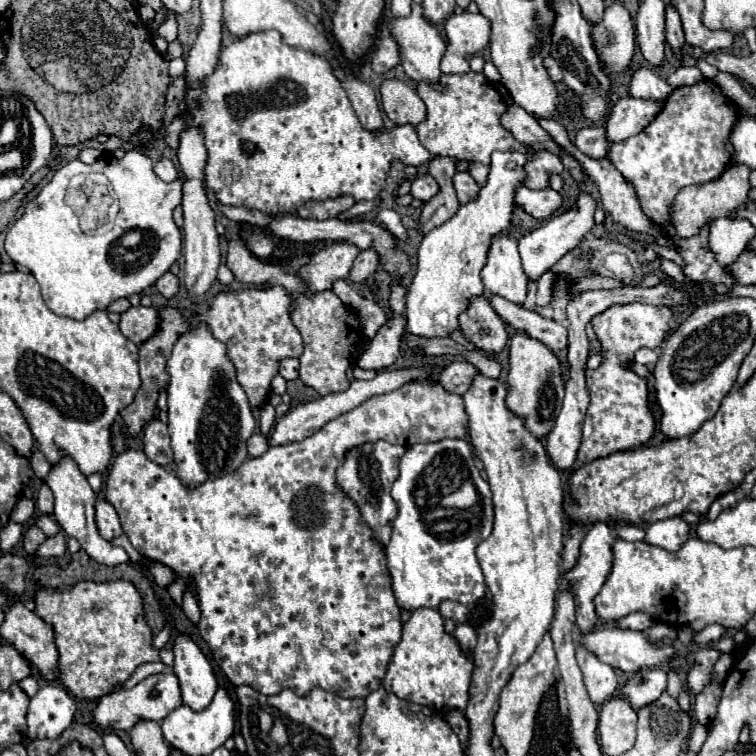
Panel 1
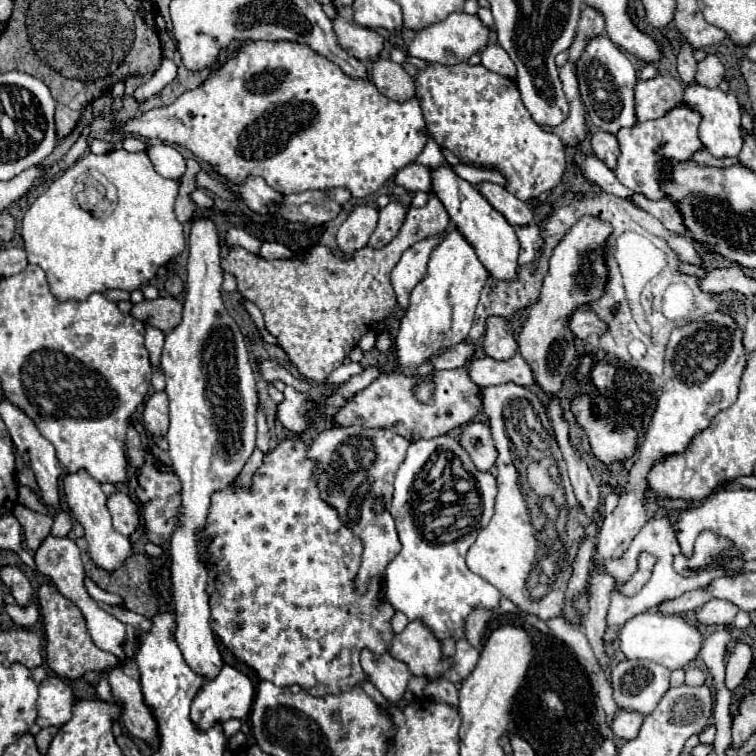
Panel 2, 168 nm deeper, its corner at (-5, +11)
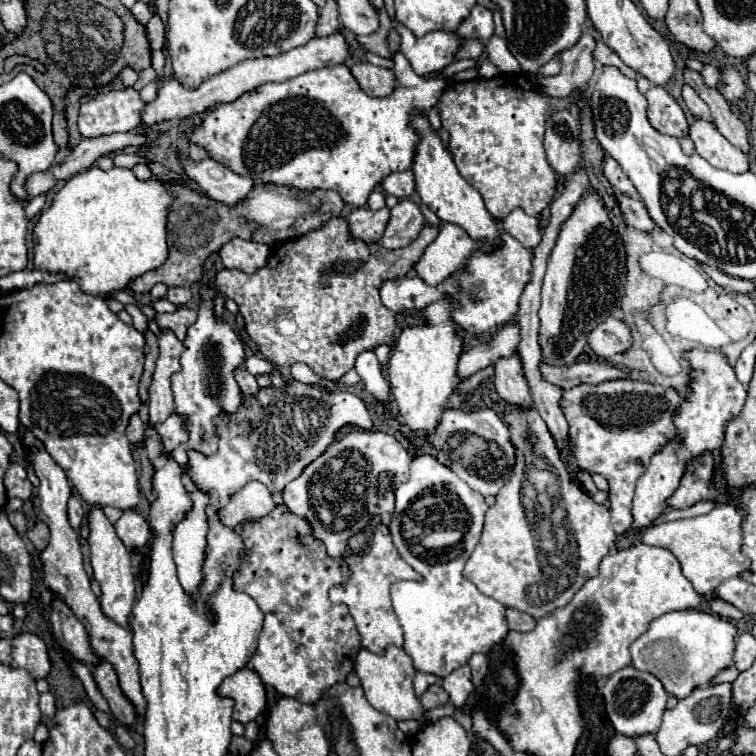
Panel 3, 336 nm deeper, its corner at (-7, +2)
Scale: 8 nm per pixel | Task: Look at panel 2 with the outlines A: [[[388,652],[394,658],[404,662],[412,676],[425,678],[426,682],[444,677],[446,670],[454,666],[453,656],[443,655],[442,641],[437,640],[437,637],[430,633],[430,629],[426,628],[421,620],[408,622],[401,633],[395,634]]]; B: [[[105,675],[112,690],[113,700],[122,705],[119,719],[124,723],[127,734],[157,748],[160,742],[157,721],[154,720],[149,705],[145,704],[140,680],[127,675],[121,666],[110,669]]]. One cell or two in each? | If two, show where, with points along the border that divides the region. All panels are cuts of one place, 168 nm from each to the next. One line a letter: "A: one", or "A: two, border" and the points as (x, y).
A: one
B: one

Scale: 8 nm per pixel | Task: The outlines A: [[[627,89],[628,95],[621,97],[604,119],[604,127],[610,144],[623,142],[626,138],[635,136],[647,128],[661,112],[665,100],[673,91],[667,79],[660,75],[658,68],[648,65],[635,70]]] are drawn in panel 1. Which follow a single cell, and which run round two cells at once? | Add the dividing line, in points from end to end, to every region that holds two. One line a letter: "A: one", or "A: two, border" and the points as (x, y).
A: two, border (628, 94), (643, 98), (654, 97), (664, 101)

